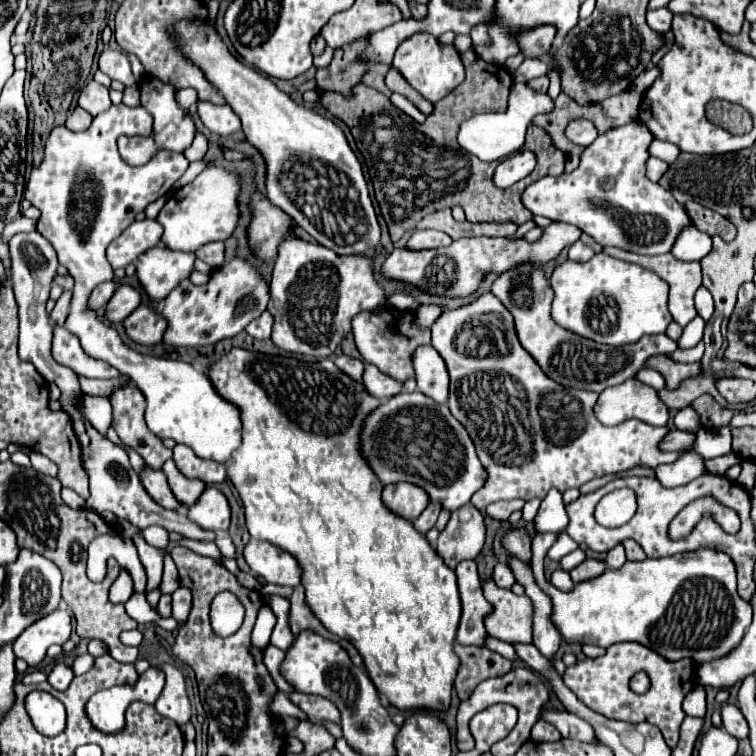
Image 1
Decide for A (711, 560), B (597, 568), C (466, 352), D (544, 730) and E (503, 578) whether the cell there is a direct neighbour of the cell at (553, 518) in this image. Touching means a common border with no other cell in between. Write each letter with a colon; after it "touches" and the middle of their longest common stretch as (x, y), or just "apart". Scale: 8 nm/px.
A: touches (547, 532)
B: apart
C: touches (550, 489)
D: apart
E: apart

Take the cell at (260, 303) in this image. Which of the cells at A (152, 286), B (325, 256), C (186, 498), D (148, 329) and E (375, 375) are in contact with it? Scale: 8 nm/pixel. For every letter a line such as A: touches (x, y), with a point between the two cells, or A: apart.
A: touches (174, 287)
B: touches (268, 297)
C: apart
D: touches (165, 321)
E: apart

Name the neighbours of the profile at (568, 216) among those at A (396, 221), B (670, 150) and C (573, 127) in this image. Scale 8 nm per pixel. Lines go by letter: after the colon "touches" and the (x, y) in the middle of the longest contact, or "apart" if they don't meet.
A: touches (530, 185)
B: touches (649, 148)
C: touches (592, 141)

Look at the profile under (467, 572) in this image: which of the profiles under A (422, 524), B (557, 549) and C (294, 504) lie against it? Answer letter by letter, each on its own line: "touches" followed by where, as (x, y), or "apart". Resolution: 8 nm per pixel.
A: apart
B: apart
C: touches (460, 605)

